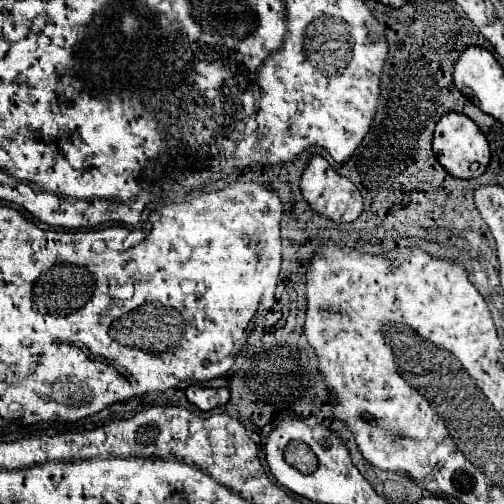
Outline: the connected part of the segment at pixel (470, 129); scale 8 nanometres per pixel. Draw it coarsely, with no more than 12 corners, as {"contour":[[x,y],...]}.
{"contour":[[461,112],[441,116],[433,152],[455,178],[477,178],[489,142]]}

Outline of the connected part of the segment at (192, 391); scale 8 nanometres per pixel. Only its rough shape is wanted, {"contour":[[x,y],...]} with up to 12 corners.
{"contour":[[190,385],[187,400],[203,412],[229,400],[227,388]]}

